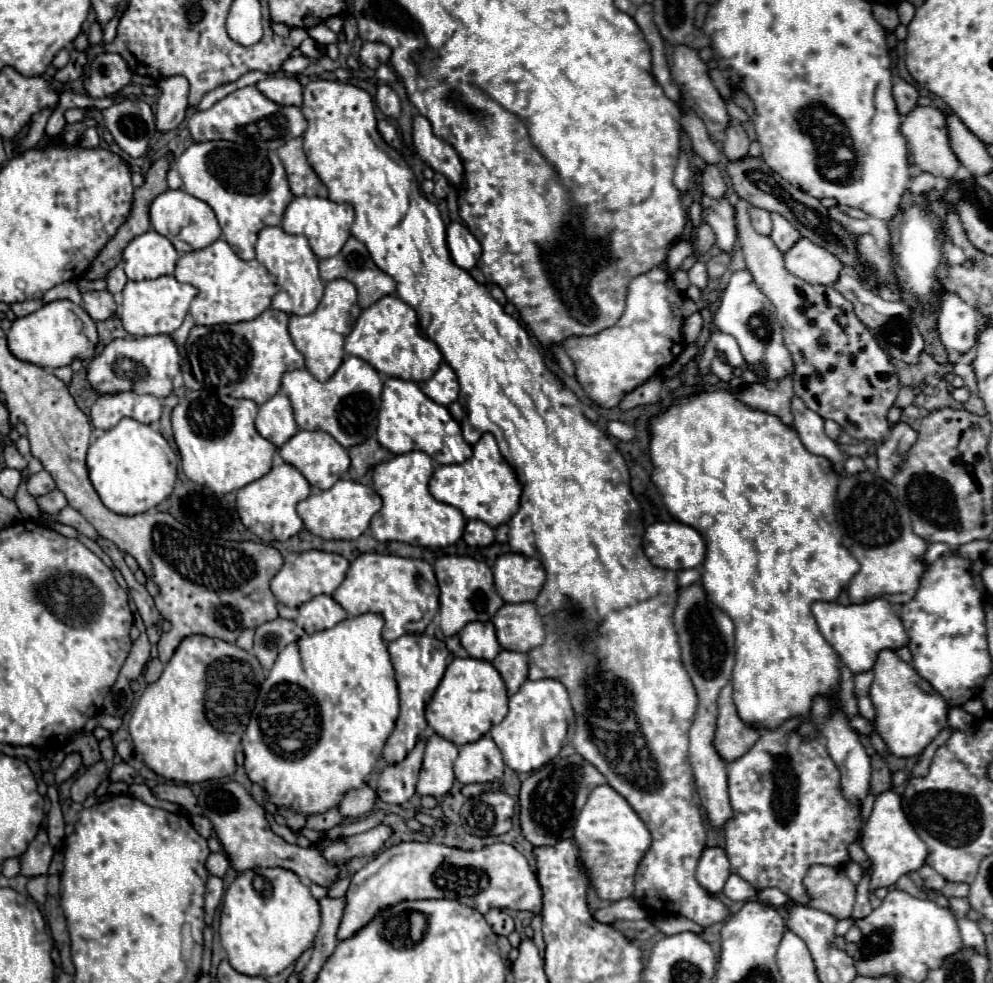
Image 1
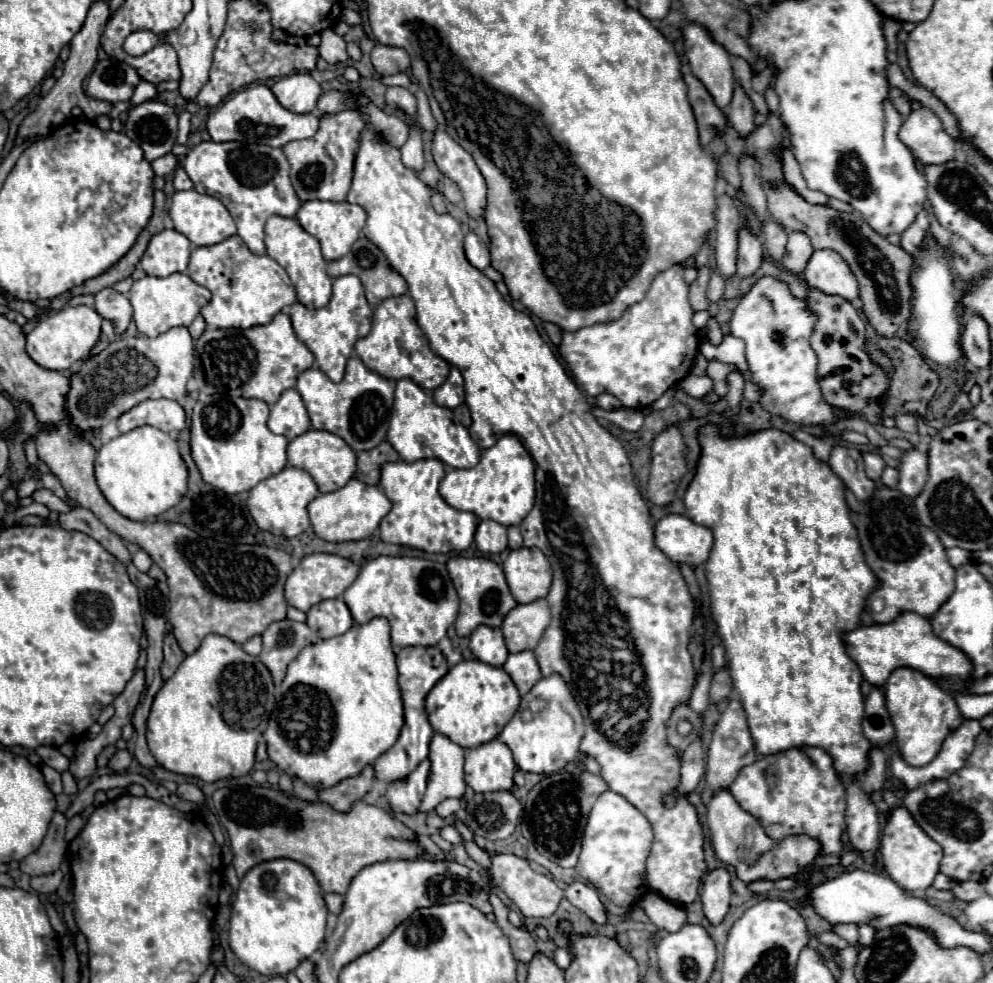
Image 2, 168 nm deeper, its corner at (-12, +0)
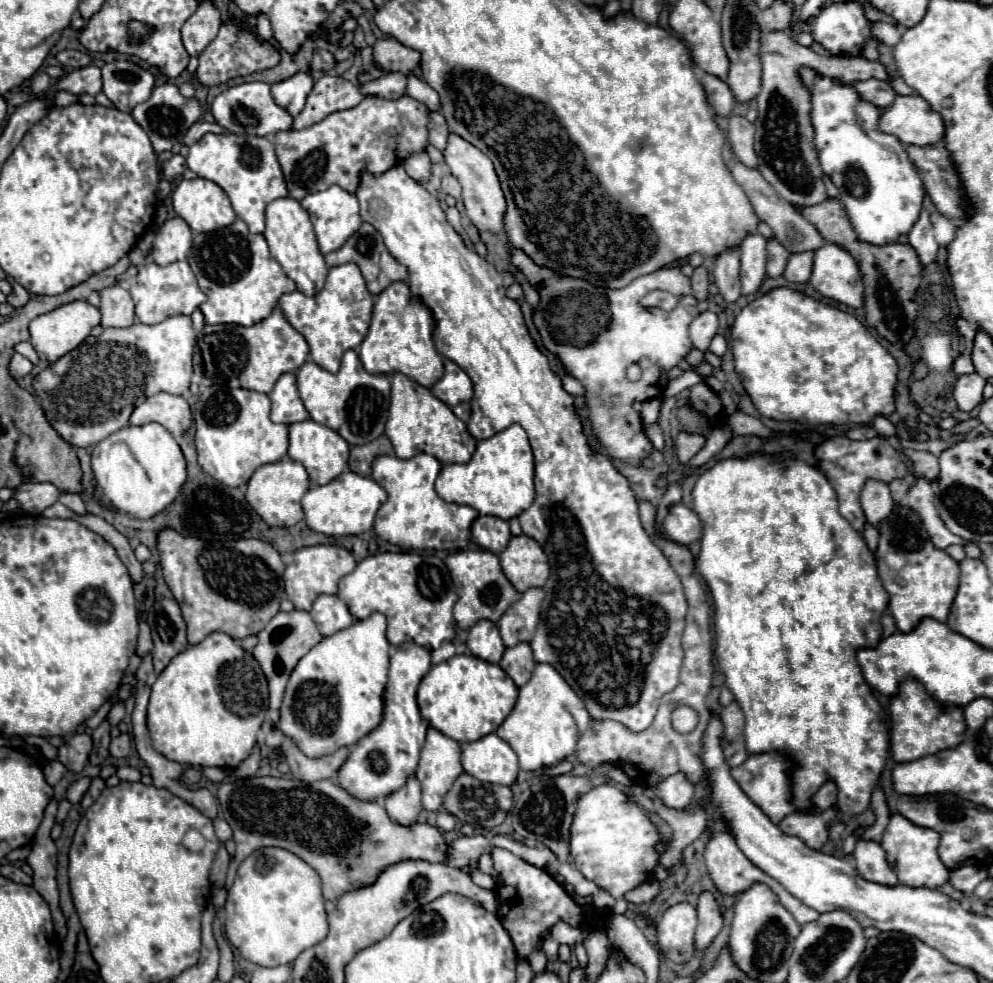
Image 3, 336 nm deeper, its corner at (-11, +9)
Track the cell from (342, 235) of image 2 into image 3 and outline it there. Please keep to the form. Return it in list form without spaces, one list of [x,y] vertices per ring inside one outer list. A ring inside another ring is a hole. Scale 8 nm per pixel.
[[[332,185],[328,187],[326,191],[320,191],[320,193],[312,193],[312,195],[306,195],[300,205],[308,211],[310,215],[310,221],[314,225],[314,233],[316,233],[316,239],[318,239],[318,247],[322,251],[322,255],[330,253],[330,251],[336,251],[338,247],[342,247],[346,243],[346,239],[350,235],[354,235],[354,231],[358,231],[358,227],[362,225],[362,219],[360,219],[360,209],[358,209],[358,199],[344,191],[342,187],[338,185]]]

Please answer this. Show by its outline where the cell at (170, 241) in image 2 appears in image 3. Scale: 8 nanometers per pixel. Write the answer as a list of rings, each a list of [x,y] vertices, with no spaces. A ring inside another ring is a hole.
[[[166,219],[152,247],[152,259],[158,265],[170,265],[174,261],[184,261],[192,249],[192,231],[184,219]]]

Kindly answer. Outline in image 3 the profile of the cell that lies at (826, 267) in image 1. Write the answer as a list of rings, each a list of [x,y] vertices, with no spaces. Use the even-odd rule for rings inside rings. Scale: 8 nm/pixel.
[[[824,243],[814,253],[810,283],[822,295],[846,303],[854,309],[862,307],[862,275],[854,257],[834,243]]]

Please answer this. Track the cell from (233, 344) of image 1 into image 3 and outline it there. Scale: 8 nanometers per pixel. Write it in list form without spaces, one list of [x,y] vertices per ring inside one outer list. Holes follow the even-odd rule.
[[[280,307],[252,327],[204,325],[198,333],[198,345],[208,377],[224,379],[230,387],[242,387],[260,393],[270,393],[280,375],[298,371],[308,361],[310,353],[306,339],[288,323]]]

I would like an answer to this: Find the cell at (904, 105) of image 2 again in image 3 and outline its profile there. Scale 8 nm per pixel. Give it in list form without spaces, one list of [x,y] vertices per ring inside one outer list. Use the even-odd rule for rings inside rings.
[[[866,79],[866,81],[858,81],[854,85],[856,85],[858,93],[862,95],[862,99],[878,105],[880,109],[888,109],[898,95],[888,81],[880,81],[880,79]]]

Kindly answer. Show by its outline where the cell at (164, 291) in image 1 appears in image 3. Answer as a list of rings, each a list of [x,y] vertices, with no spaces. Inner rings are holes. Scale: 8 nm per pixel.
[[[176,261],[166,267],[160,267],[156,263],[140,267],[136,279],[130,283],[130,295],[136,303],[136,317],[146,325],[162,323],[172,315],[192,315],[192,311],[206,301],[206,295],[200,291],[196,277],[186,261]]]

